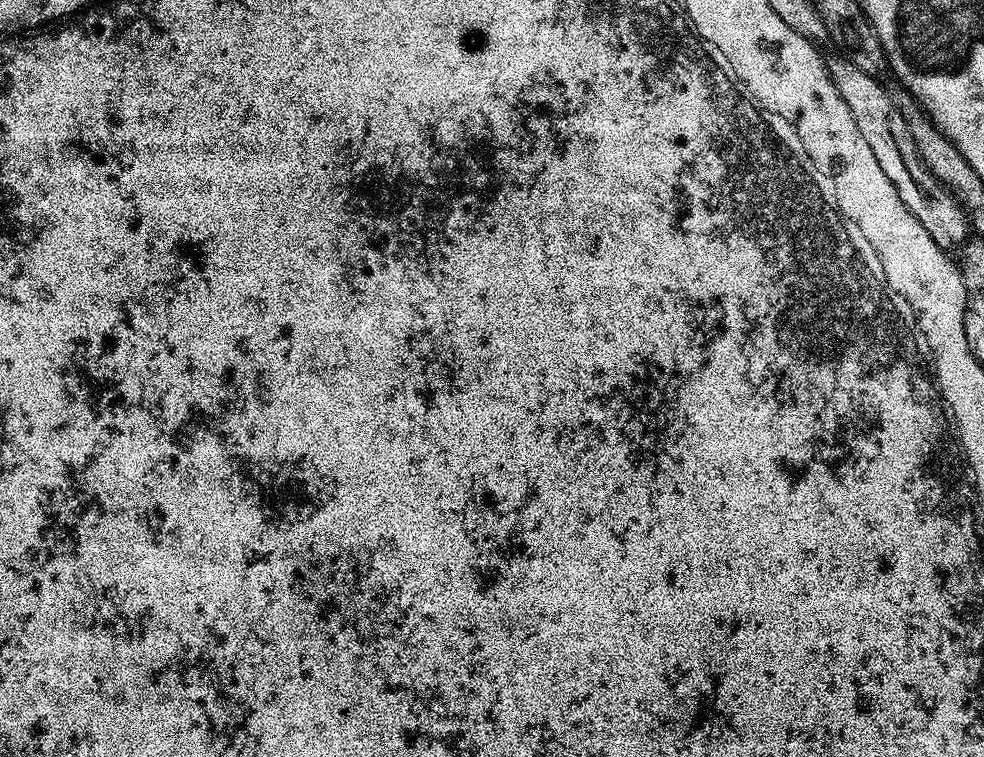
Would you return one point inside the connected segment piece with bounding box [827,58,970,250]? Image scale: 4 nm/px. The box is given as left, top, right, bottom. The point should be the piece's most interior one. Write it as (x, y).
(885, 130)

